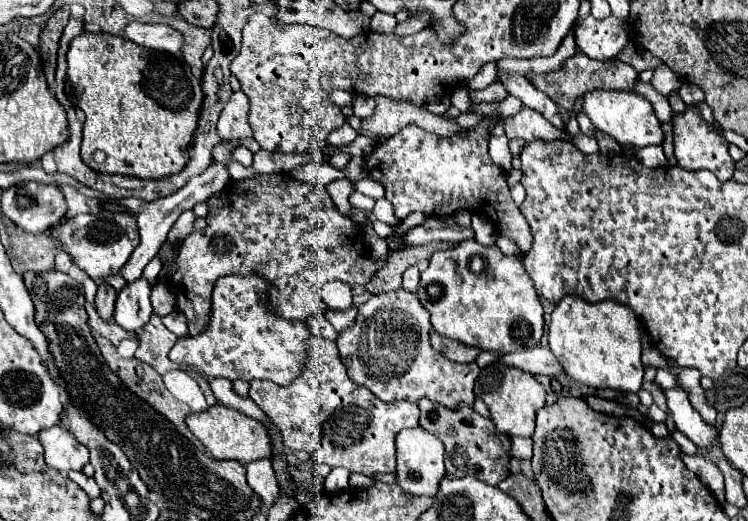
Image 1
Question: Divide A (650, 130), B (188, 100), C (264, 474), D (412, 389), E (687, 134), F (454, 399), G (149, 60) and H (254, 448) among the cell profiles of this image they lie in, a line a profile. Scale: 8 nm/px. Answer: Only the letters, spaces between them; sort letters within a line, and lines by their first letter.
A
B G
C
D F
E
H

